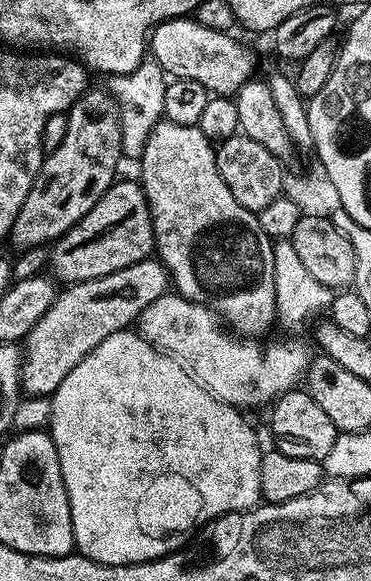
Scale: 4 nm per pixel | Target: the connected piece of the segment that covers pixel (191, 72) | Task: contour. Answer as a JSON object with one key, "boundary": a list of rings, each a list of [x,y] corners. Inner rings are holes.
{"boundary":[[[194,17],[170,18],[149,35],[149,50],[163,73],[172,79],[184,78],[205,84],[215,96],[231,96],[252,81],[255,58],[230,33],[202,26]]]}

